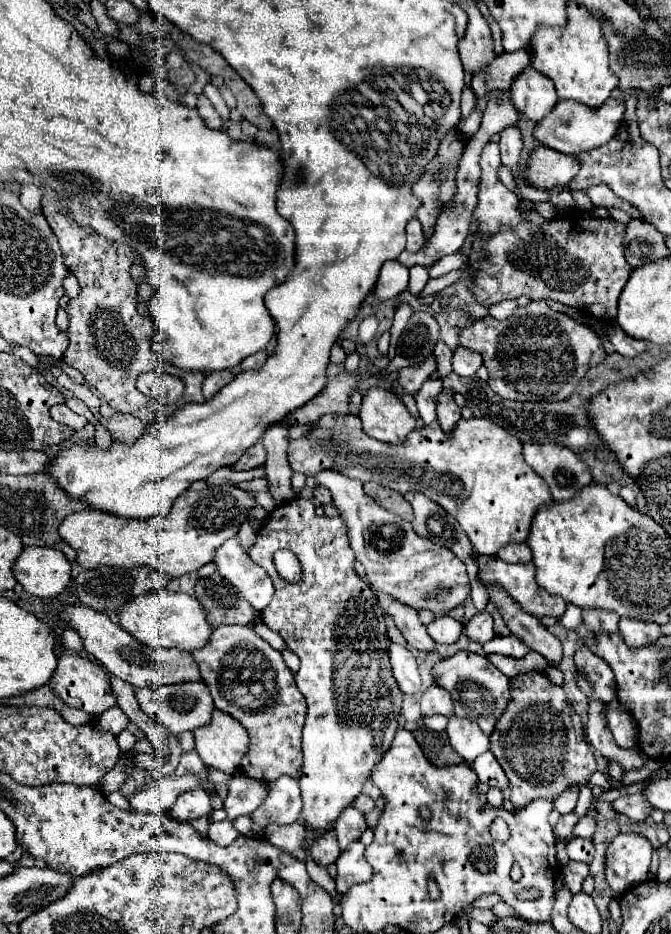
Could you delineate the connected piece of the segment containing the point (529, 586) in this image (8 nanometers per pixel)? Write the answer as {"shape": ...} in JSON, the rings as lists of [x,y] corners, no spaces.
{"shape":[[[479,557],[479,579],[483,579],[483,583],[497,583],[525,613],[531,613],[535,617],[553,615],[559,619],[565,611],[565,601],[559,595],[551,595],[543,587],[537,585],[533,563],[511,565],[511,563],[497,559],[497,557]]]}

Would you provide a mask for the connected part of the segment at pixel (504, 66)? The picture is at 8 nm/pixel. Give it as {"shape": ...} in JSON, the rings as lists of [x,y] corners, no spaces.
{"shape":[[[529,49],[503,53],[501,57],[495,57],[491,63],[487,63],[487,67],[483,67],[473,75],[471,89],[479,99],[495,91],[509,89],[513,83],[513,77],[529,63],[531,63]]]}

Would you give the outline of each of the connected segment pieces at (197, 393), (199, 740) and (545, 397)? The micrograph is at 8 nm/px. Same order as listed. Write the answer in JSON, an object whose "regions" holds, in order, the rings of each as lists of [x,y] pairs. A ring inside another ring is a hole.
{"regions":[[[[193,373],[193,375],[189,375],[189,377],[183,379],[185,391],[183,391],[181,403],[189,403],[189,401],[201,403],[201,401],[205,401],[205,399],[203,399],[203,393],[201,393],[201,383],[203,383],[203,379],[205,379],[203,373]]],[[[215,709],[211,721],[207,725],[195,729],[193,735],[195,735],[195,749],[197,749],[199,757],[203,759],[203,763],[213,769],[219,769],[223,773],[229,773],[229,775],[235,773],[241,763],[241,757],[247,753],[247,731],[243,731],[241,723],[235,723],[235,719],[231,719],[231,715],[219,711],[219,709]]],[[[531,299],[505,321],[487,315],[465,327],[459,341],[481,353],[489,371],[489,387],[509,401],[565,401],[583,379],[585,369],[605,357],[601,339],[587,325],[549,309],[545,299]]]]}

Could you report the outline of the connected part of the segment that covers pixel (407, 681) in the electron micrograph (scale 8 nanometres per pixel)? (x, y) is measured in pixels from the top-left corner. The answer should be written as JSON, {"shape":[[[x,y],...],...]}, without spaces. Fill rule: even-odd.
{"shape":[[[389,645],[389,659],[391,659],[391,669],[393,669],[393,677],[397,679],[397,685],[403,693],[417,693],[419,691],[419,683],[421,683],[421,675],[417,669],[417,661],[413,657],[413,653],[403,647],[403,645]]]}

